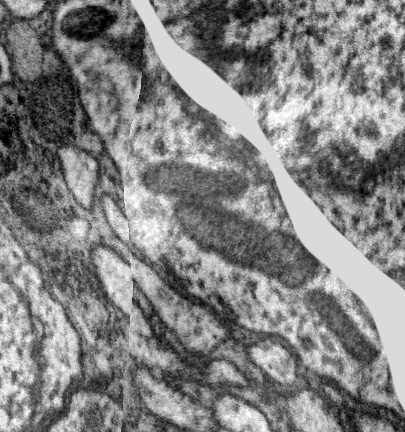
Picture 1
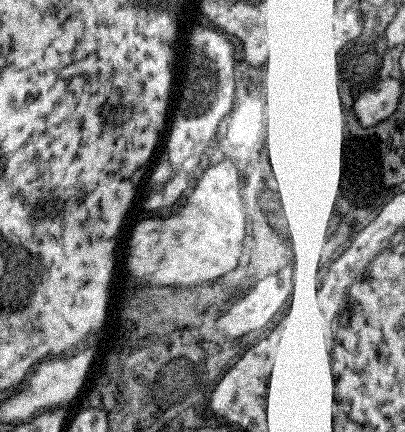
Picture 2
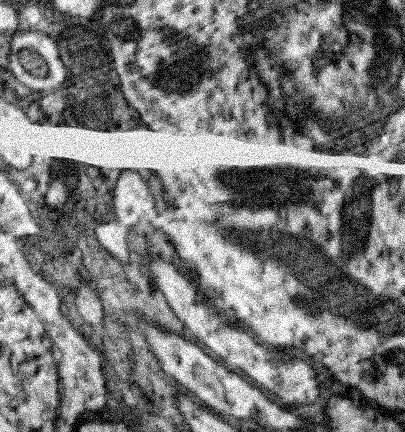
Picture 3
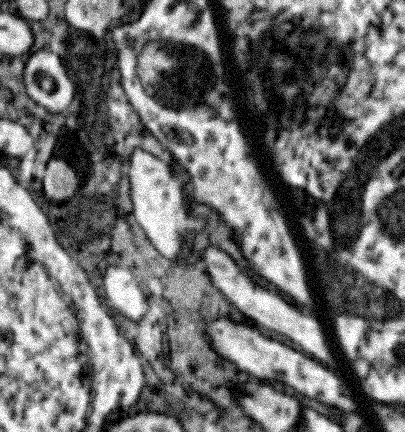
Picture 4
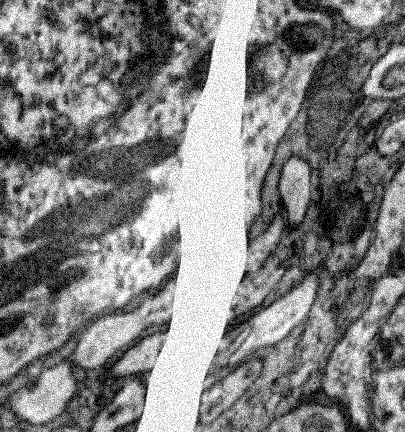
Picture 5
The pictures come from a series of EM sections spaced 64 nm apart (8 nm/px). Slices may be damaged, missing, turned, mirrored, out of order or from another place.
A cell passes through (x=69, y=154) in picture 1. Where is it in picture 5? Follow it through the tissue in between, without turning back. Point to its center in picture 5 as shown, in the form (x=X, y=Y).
(x=294, y=192)

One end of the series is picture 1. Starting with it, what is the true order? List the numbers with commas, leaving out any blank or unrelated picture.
1, 5, 3, 4, 2

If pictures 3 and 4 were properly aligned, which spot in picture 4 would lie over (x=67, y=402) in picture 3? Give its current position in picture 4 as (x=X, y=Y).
(x=92, y=391)

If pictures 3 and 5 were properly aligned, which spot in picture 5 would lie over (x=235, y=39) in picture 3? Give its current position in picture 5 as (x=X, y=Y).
(x=151, y=53)

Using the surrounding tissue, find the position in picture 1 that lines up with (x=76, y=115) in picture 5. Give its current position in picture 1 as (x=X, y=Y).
(x=302, y=128)

